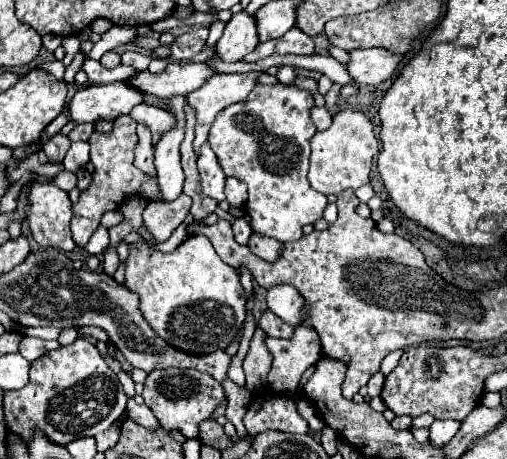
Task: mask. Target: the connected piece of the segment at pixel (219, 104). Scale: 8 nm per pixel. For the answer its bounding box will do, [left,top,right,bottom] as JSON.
[187,73,261,157]

